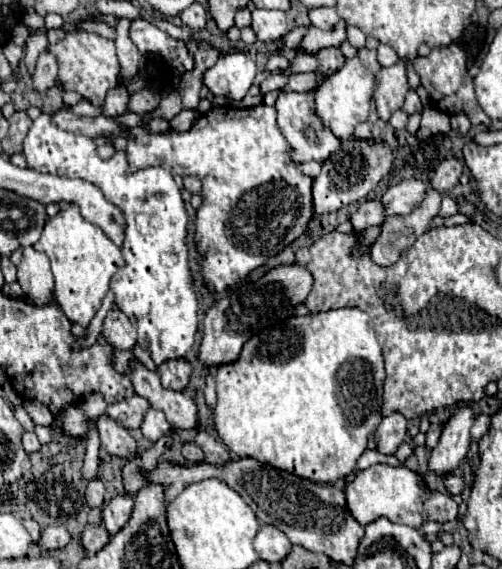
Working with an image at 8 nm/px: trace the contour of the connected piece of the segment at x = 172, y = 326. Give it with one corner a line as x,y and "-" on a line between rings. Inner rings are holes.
41,114
33,120
23,142
23,156
27,168
43,174
87,180
101,188
109,202
119,206
125,214
127,230
121,250
125,266
111,278
115,304
131,320
137,330
137,344
151,354
157,366
173,358
183,358
195,342
199,300
189,268
187,210
171,172
163,166
129,172
127,154
123,150
117,150
109,160
101,160
97,156
97,144
91,138
61,130
51,114
-
141,216
145,218
145,226
139,226

